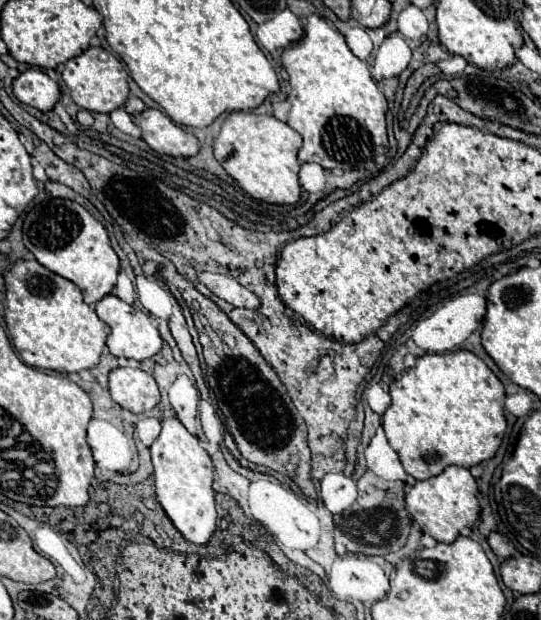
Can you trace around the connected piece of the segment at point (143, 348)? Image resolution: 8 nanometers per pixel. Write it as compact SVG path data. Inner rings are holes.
M105 295L101 301L97 301L95 313L99 315L101 321L105 321L111 327L111 333L107 337L107 347L115 357L127 357L127 359L143 361L143 359L149 359L161 351L163 339L159 335L159 329L153 321L153 317L149 317L147 313L127 305L125 301L121 301L115 295Z

